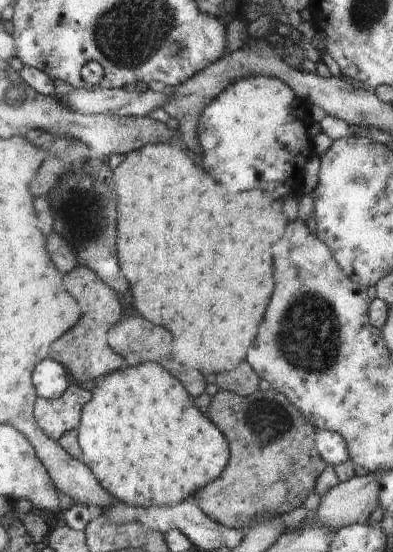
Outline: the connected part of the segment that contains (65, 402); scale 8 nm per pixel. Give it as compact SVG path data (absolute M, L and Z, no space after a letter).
M73 383L59 399L39 397L34 408L39 428L52 440L58 441L68 431L79 427L82 410L92 395L92 392Z

